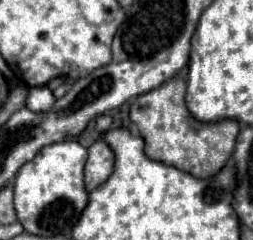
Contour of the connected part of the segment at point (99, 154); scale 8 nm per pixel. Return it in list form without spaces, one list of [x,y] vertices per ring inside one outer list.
[[[98,139],[90,149],[88,149],[88,163],[86,163],[86,189],[92,191],[98,185],[102,185],[114,167],[114,153],[106,141]]]

